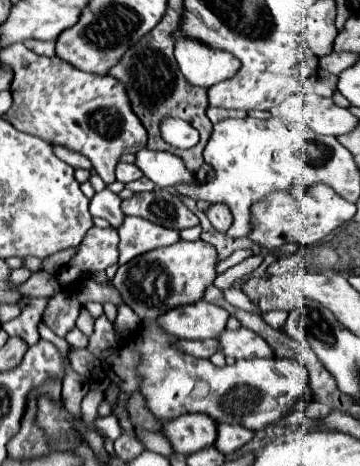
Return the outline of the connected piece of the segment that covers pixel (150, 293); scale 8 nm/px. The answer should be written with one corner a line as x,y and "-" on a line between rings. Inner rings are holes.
179,240
171,246
145,252
137,258
129,260
125,266
119,266
111,284
121,292
125,304
143,322
147,322
147,320
153,322
175,306
183,306
183,304
201,300
207,286
211,286
213,280
217,278
215,266
217,266
217,252
211,244
207,244
203,240
197,240
197,242

